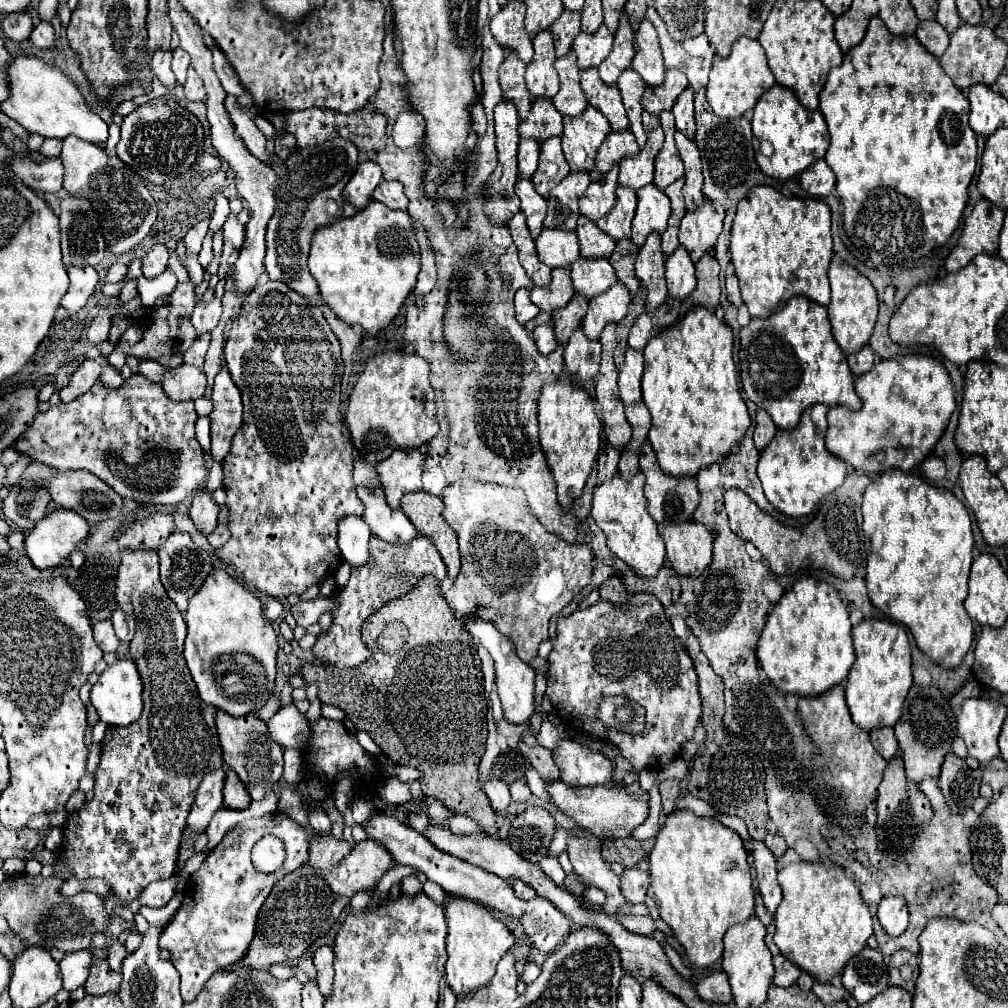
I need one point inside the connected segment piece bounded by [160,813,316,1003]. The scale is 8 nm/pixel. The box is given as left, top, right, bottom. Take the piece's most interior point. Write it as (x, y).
(212, 930)

